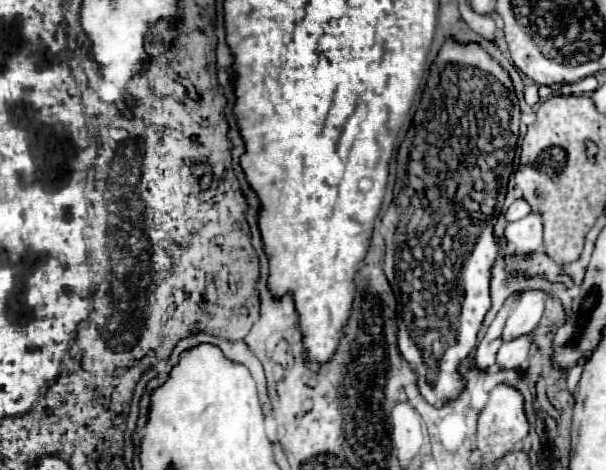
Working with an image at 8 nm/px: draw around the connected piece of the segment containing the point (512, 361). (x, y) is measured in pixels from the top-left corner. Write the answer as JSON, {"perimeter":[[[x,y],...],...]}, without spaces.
{"perimeter":[[[524,335],[524,339],[504,343],[496,355],[498,369],[520,369],[522,363],[528,359],[530,341],[532,341],[532,335]]]}

